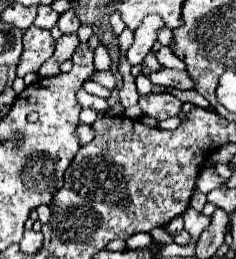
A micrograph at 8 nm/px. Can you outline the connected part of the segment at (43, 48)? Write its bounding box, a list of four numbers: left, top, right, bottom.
[17,27,55,77]

